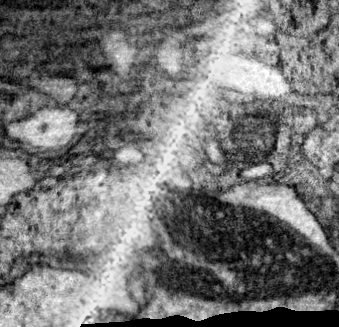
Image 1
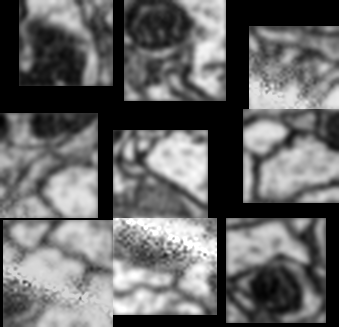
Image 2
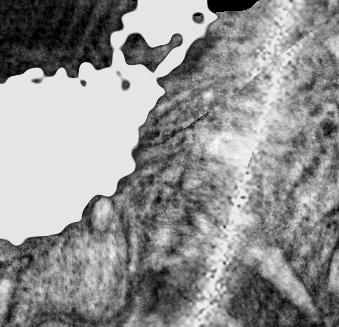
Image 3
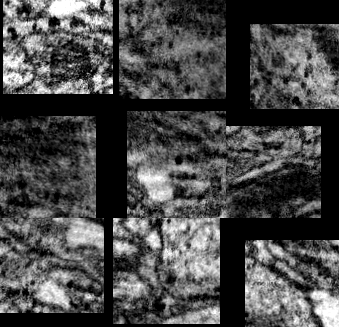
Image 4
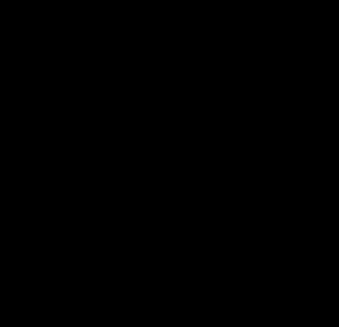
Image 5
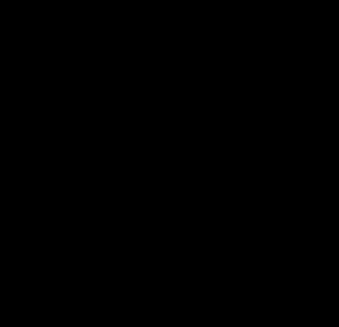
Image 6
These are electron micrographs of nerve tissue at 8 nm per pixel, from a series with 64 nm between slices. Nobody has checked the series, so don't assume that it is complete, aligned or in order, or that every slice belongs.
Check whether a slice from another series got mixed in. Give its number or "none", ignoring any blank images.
2

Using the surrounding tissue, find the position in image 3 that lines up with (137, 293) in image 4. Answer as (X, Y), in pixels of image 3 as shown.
(151, 326)

